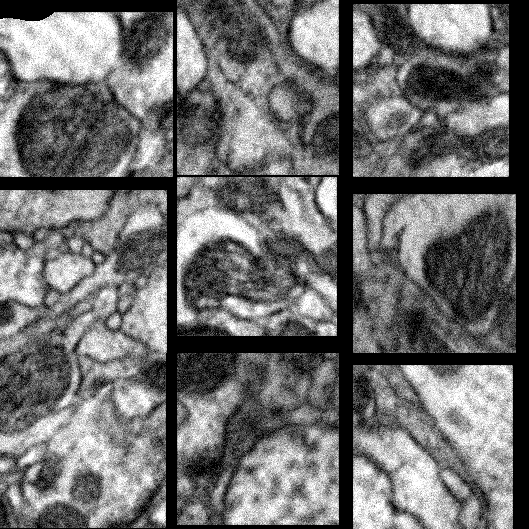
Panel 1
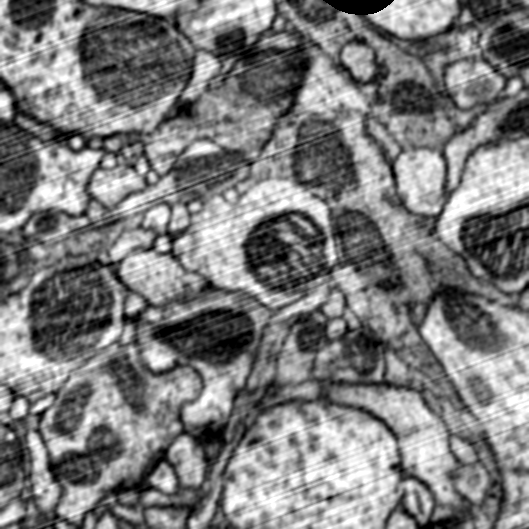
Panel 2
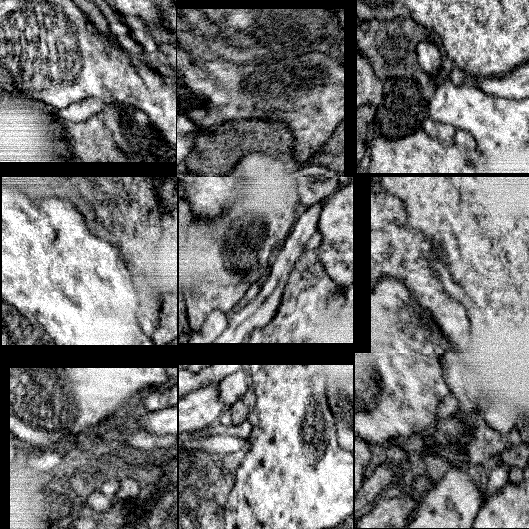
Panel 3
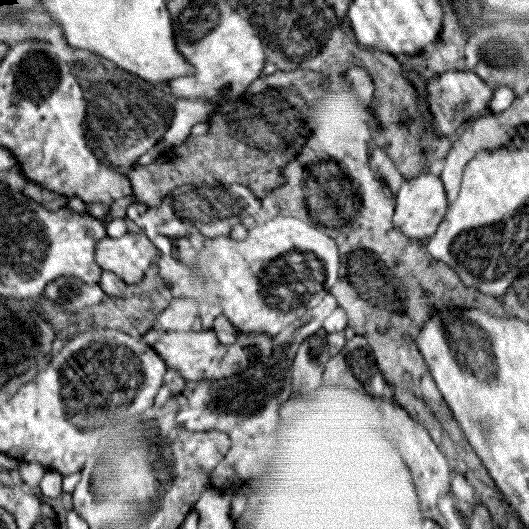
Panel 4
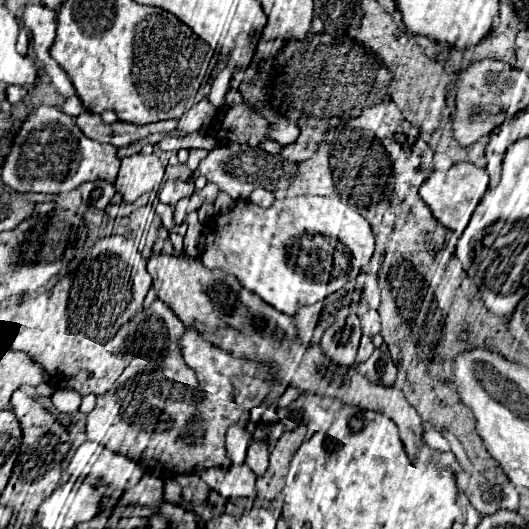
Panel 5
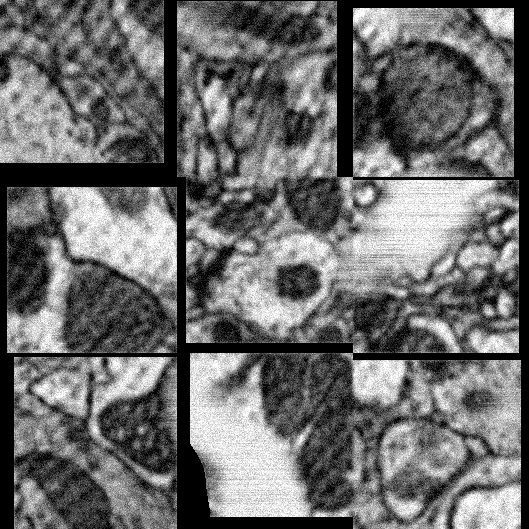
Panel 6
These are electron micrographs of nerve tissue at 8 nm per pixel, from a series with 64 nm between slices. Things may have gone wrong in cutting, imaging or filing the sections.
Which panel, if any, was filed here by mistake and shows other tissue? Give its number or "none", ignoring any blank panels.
3

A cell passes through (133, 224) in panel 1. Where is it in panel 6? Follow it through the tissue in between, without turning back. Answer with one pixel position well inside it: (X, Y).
(218, 228)

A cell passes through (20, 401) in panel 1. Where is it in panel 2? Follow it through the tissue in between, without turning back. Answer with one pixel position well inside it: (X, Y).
(32, 342)

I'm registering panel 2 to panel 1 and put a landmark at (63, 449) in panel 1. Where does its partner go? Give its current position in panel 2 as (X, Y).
(79, 397)

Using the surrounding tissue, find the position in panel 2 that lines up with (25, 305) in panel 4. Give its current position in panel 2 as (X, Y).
(8, 231)

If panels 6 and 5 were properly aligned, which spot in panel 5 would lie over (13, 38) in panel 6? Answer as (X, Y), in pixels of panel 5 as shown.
(381, 392)

